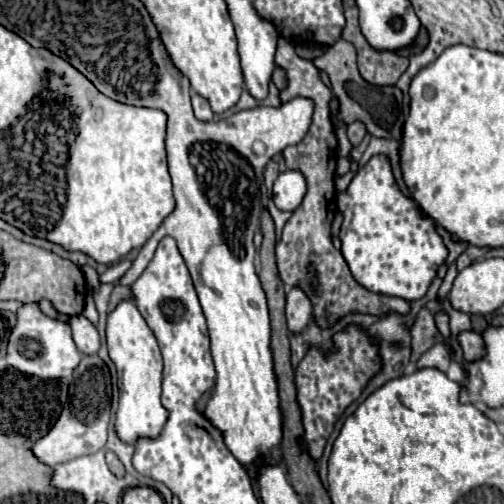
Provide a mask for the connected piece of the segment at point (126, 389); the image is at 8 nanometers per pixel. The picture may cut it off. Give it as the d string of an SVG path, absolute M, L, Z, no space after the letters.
M122 302L114 312L108 314L106 342L112 362L118 372L120 402L116 412L116 434L124 444L136 444L140 438L156 440L164 424L168 422L168 410L160 402L162 390L162 356L158 342L148 328L146 320L134 306L134 302Z

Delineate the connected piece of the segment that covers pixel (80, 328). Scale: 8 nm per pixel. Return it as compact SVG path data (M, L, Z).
M82 314L72 316L70 326L72 326L72 338L74 338L76 348L82 354L96 354L100 348L100 338L98 338L96 328Z

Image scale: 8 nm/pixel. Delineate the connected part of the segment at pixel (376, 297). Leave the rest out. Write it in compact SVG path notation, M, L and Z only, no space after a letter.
M280 36L278 38L278 48L276 48L276 68L282 68L286 72L288 86L280 90L280 102L284 100L294 100L296 96L308 96L316 104L314 114L312 114L312 124L300 140L300 144L292 144L284 150L284 160L288 170L296 170L304 174L306 178L306 196L292 212L292 218L286 222L284 232L280 242L276 244L276 262L280 270L280 278L286 284L286 288L300 286L308 294L314 306L314 314L318 320L318 326L326 328L332 326L340 316L348 312L364 312L364 314L388 314L392 310L406 314L410 310L410 304L402 298L396 296L384 296L366 290L360 286L354 276L350 274L350 268L342 254L332 246L332 236L330 236L330 224L336 214L336 188L334 188L334 172L336 172L336 136L334 136L334 126L330 120L330 98L332 92L328 86L322 84L320 80L320 70L300 58L294 52L294 42Z

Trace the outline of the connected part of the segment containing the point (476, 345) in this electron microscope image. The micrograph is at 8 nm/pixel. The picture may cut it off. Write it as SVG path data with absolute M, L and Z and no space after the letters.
M468 330L468 332L460 332L458 334L458 344L464 352L464 358L468 362L472 360L478 360L484 356L484 342L482 342L482 336L474 330Z

